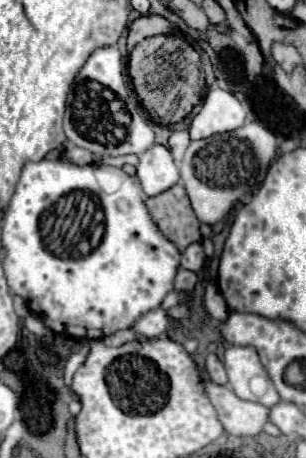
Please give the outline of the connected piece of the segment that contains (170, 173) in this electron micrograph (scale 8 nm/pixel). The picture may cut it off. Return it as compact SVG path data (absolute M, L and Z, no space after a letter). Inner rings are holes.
M152 145L146 153L140 155L136 175L148 197L154 197L154 195L170 189L180 179L178 167L176 167L170 151L162 145Z

